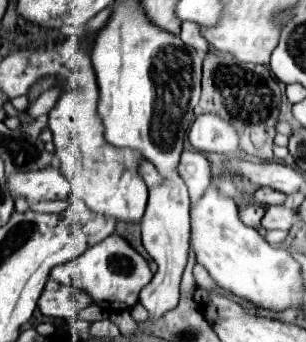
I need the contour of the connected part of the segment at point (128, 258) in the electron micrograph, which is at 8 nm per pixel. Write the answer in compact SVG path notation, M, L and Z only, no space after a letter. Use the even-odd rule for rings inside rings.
M117 233L109 235L107 239L91 247L87 253L79 255L79 259L73 259L71 263L63 263L51 271L51 279L87 291L95 299L95 305L99 305L103 311L110 312L131 309L139 299L139 291L151 281L151 277L153 273L147 265L147 259L143 259Z

